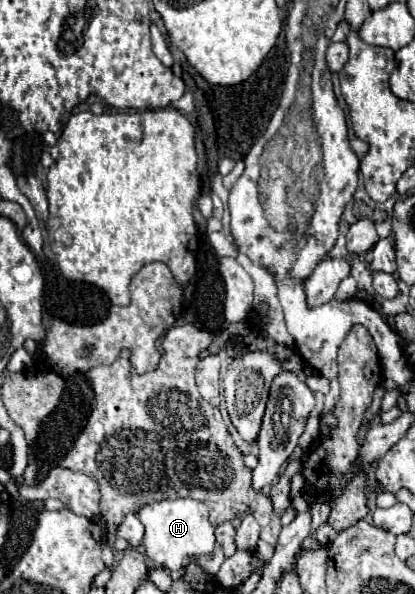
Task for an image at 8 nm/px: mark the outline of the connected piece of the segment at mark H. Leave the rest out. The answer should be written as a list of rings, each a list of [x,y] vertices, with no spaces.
[[[164,499],[152,505],[146,505],[140,513],[138,519],[146,527],[144,535],[144,549],[146,557],[154,565],[162,565],[166,569],[182,571],[188,567],[188,563],[196,563],[208,571],[208,575],[216,575],[224,561],[224,553],[216,545],[214,539],[214,527],[208,521],[208,509],[204,503],[196,499]]]

